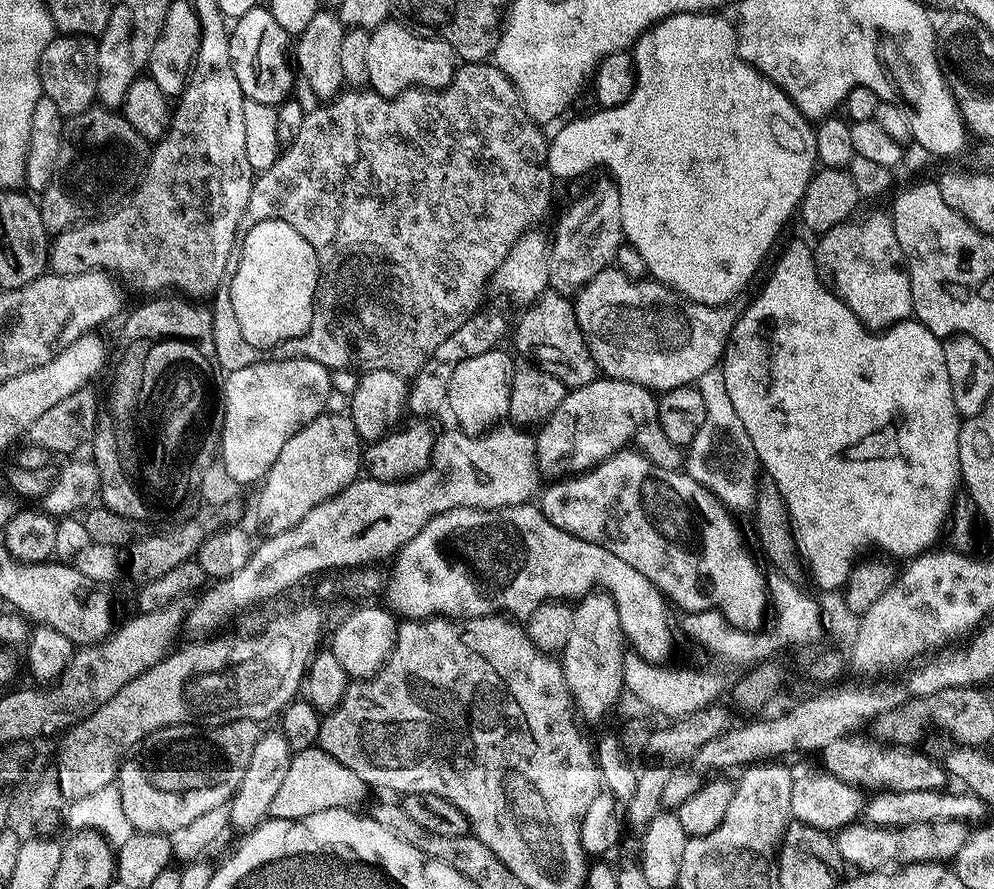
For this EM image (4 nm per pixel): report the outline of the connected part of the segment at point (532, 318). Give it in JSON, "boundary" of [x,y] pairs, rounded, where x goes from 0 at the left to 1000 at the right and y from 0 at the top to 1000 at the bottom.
{"boundary":[[[549,326],[528,346],[531,348],[524,353],[523,361],[520,364],[518,361],[517,364],[517,382],[519,378],[519,391],[523,395],[524,402],[530,403],[533,398],[537,398],[537,403],[541,403],[541,407],[545,407],[545,411],[549,405],[559,405],[561,412],[561,400],[563,403],[569,400],[577,416],[575,425],[569,425],[567,431],[572,439],[585,436],[595,427],[601,426],[602,415],[590,389],[588,377],[584,373],[576,339],[568,330]]]}

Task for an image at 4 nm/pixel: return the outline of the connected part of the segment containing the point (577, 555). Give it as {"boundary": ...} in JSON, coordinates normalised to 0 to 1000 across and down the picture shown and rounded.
{"boundary":[[[535,565],[497,574],[458,571],[449,578],[441,578],[429,587],[420,603],[406,612],[396,633],[398,637],[394,654],[390,657],[389,678],[402,695],[430,697],[432,693],[466,695],[500,691],[529,695],[545,677],[582,673],[600,663],[615,667],[622,682],[628,719],[641,738],[662,747],[676,733],[676,702],[668,685],[670,675],[656,658],[654,650],[642,646],[638,637],[626,632],[622,623],[614,623],[614,619],[598,614],[598,610],[590,610],[586,605],[577,605],[577,601],[569,601],[569,596],[561,596],[561,592],[557,592],[557,587],[553,587],[553,583],[549,583],[549,578],[545,578]]]}

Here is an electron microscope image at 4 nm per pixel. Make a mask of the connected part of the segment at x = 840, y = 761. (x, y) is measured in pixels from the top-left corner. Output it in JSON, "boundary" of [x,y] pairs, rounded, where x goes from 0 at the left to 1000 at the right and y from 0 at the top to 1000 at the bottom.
{"boundary":[[[854,826],[843,830],[843,835],[835,835],[827,844],[828,863],[839,871],[841,875],[847,875],[847,880],[860,882],[866,889],[892,889],[894,891],[907,890],[944,890],[955,885],[956,874],[945,858],[942,859],[930,846],[924,845],[918,839],[906,839],[886,835],[876,827]]]}

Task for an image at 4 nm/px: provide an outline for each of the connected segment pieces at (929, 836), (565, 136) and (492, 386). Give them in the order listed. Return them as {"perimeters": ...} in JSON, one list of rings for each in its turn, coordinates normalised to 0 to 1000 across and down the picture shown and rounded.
{"perimeters":[[[[862,925],[844,933],[839,944],[845,966],[850,973],[854,972],[862,982],[883,981],[907,972],[961,969],[975,935],[975,928],[964,925],[928,925],[906,931],[888,931],[882,927]]],[[[687,13],[671,18],[640,44],[635,61],[640,72],[640,96],[634,110],[626,115],[626,119],[604,121],[593,130],[584,130],[580,135],[573,136],[572,139],[564,138],[559,154],[554,154],[551,163],[551,190],[555,192],[556,199],[563,200],[567,193],[567,184],[605,184],[606,188],[612,189],[611,197],[620,204],[624,215],[629,271],[636,274],[642,286],[646,286],[646,291],[652,300],[652,310],[700,342],[723,344],[737,341],[741,336],[740,332],[760,313],[765,296],[780,277],[785,260],[793,252],[793,246],[802,242],[811,209],[823,188],[818,141],[805,127],[803,119],[795,115],[795,110],[782,94],[756,76],[740,60],[740,33],[737,24],[727,22],[724,16]]],[[[506,390],[493,394],[489,398],[481,398],[477,403],[469,403],[469,407],[461,407],[457,421],[453,425],[453,443],[450,462],[459,471],[458,480],[471,490],[484,490],[494,481],[500,480],[510,469],[513,457],[513,430],[515,429],[516,402],[507,397]]]]}

